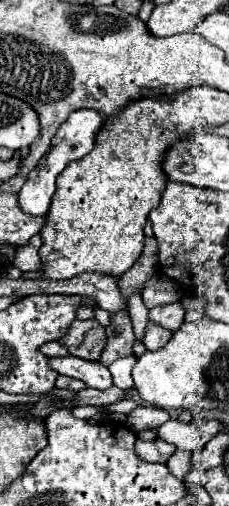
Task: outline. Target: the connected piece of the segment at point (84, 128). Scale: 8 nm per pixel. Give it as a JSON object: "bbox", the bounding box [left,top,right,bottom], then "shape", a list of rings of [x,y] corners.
{"bbox":[18,108,104,216],"shape":[[[80,108],[78,112],[72,112],[68,116],[66,124],[62,124],[62,128],[58,128],[58,132],[54,134],[54,140],[50,142],[50,152],[46,152],[46,156],[42,156],[42,160],[36,164],[34,172],[30,172],[26,184],[18,192],[18,204],[20,204],[22,212],[26,212],[28,216],[46,216],[46,212],[50,208],[50,202],[52,202],[52,194],[56,190],[58,174],[72,160],[84,158],[94,148],[94,140],[96,140],[98,130],[102,128],[102,124],[104,124],[102,114],[94,112],[94,110],[88,110],[88,108]]]}

